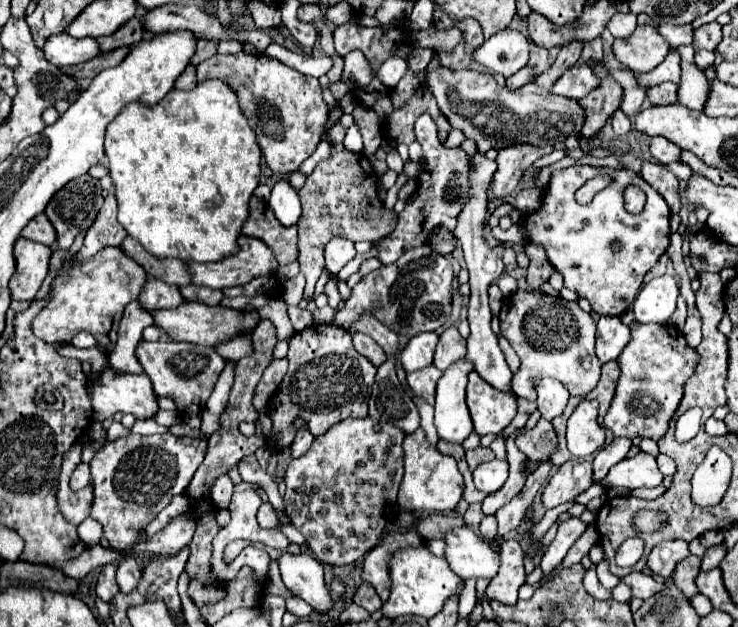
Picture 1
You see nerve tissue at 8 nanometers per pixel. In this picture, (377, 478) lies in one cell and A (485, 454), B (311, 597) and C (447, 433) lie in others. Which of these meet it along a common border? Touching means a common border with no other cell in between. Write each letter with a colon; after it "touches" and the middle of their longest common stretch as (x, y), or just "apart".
A: apart
B: touches (317, 559)
C: apart

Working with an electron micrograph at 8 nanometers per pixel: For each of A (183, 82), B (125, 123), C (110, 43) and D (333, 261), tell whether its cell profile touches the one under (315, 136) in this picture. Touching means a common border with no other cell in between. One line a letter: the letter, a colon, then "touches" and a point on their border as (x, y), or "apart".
A: touches (195, 75)
B: touches (239, 110)
C: apart
D: apart

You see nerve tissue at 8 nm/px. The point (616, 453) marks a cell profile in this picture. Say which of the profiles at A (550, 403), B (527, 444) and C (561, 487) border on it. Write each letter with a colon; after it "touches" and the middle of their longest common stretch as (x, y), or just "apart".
A: apart
B: apart
C: touches (593, 472)

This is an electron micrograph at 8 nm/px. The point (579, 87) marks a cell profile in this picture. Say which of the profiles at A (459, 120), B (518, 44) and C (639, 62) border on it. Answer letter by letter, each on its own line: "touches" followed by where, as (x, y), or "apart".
A: touches (563, 96)
B: apart
C: apart

